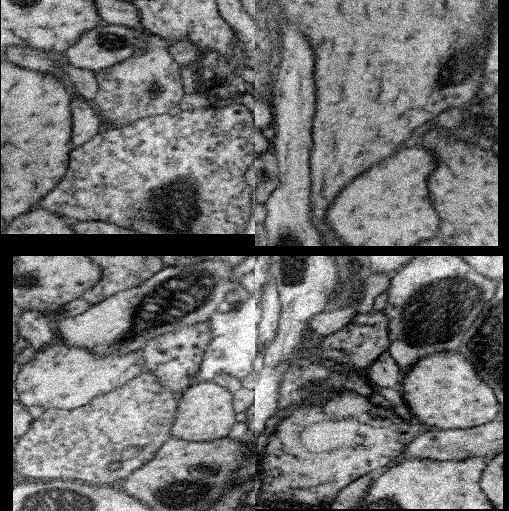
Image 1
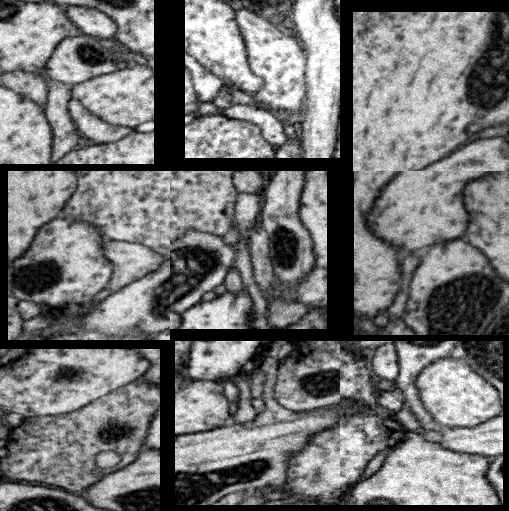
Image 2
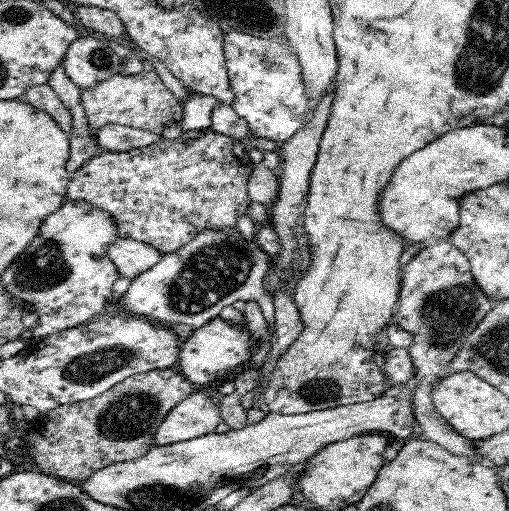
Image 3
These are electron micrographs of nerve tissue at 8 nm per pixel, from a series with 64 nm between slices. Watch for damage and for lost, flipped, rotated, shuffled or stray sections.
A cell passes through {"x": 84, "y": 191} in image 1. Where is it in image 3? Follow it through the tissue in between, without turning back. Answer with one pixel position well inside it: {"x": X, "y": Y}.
{"x": 165, "y": 195}

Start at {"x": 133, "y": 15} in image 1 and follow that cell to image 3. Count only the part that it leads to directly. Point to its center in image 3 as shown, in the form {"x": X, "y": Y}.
{"x": 102, "y": 21}

